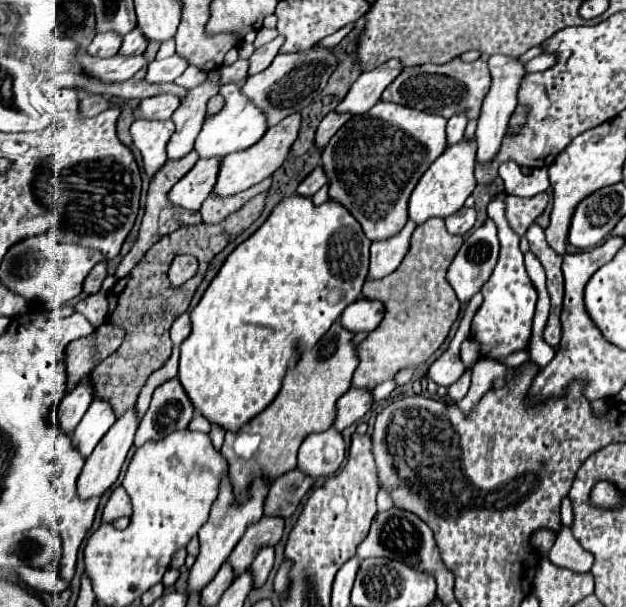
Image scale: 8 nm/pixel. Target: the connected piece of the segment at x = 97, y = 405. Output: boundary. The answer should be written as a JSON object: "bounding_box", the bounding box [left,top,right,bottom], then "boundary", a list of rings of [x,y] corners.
{"bounding_box":[73,400,115,458],"boundary":[[[93,400],[93,404],[89,406],[83,420],[73,432],[73,442],[77,444],[77,450],[83,458],[87,458],[93,452],[93,448],[113,426],[113,422],[115,422],[115,414],[111,406],[107,406],[107,402],[103,400]]]}

